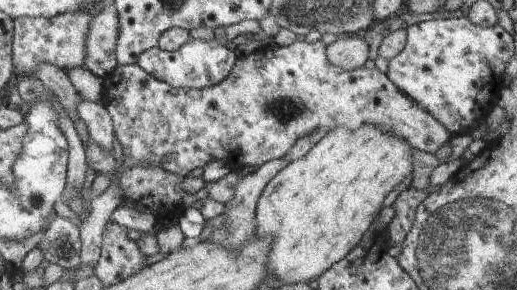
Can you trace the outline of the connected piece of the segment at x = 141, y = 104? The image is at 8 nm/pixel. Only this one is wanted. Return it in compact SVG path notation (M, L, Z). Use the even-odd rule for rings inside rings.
M321 39L317 40L316 43L296 40L296 42L290 44L290 46L278 46L274 44L265 50L261 49L253 54L238 57L238 62L236 62L236 65L232 68L232 72L230 72L230 76L228 76L226 80L222 80L222 82L216 84L216 86L204 88L204 90L172 88L172 86L169 86L166 82L156 80L154 76L147 74L137 63L118 65L110 75L102 78L103 104L113 122L114 136L120 142L124 156L134 158L138 164L144 164L144 166L146 166L146 164L154 164L154 166L158 166L158 168L164 170L164 172L170 172L184 177L187 177L188 174L196 168L203 168L210 160L222 160L228 163L232 169L240 169L245 166L262 167L270 160L284 157L300 138L311 135L314 133L314 130L320 129L321 126L330 127L330 129L334 129L338 126L346 126L348 130L358 130L360 126L370 124L370 126L374 126L374 128L378 128L378 130L382 130L382 132L386 132L386 134L394 134L394 136L398 136L398 138L404 138L414 149L427 151L432 154L436 154L436 152L448 142L448 138L451 138L452 135L450 132L448 132L438 120L434 120L428 112L425 112L425 110L418 106L410 97L399 91L386 77L385 73L368 66L344 71L338 66L331 65L326 55L326 48L326 44L324 44Z

